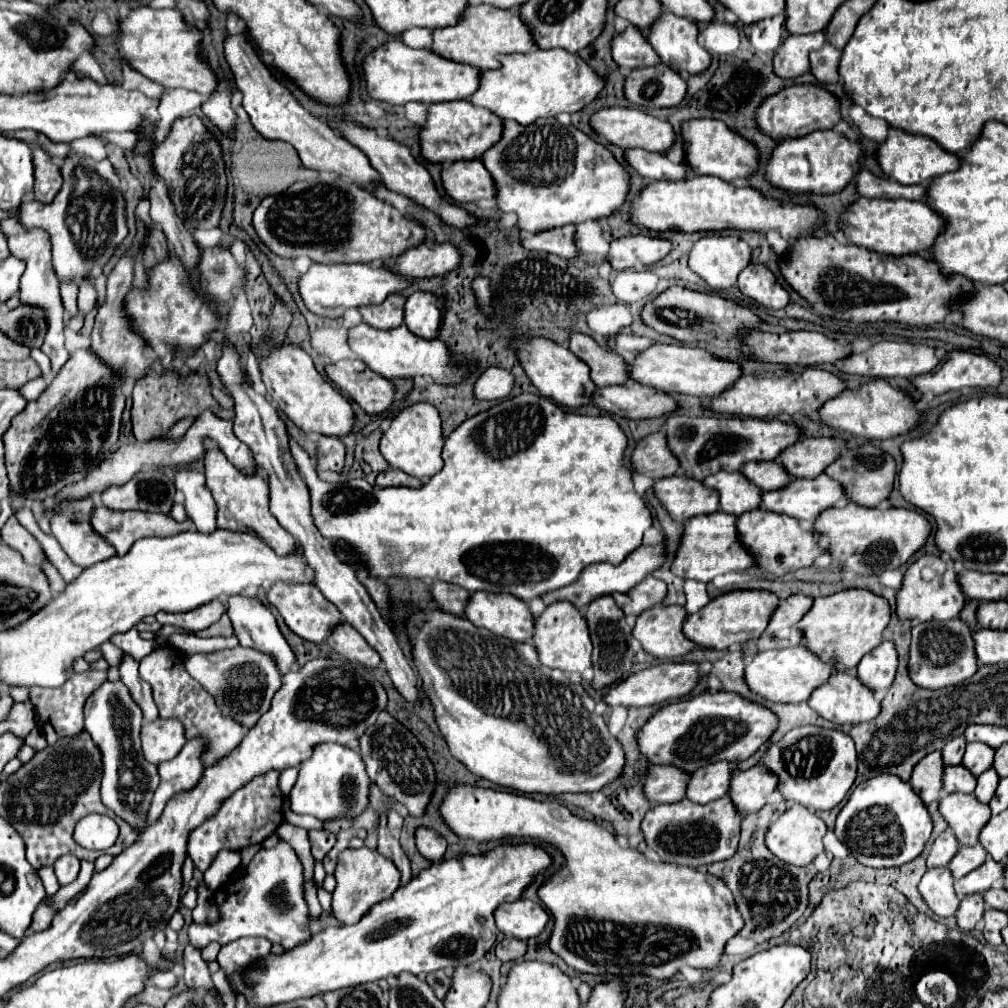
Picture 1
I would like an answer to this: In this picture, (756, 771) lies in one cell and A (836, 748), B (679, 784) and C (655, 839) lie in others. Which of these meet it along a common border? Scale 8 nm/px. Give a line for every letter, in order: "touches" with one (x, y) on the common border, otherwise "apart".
A: touches (771, 771)
B: apart
C: touches (735, 805)

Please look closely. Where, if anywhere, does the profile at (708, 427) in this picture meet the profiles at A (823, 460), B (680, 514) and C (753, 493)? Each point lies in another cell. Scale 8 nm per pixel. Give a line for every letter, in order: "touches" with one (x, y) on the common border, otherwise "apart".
A: touches (788, 447)
B: touches (691, 477)
C: touches (720, 471)

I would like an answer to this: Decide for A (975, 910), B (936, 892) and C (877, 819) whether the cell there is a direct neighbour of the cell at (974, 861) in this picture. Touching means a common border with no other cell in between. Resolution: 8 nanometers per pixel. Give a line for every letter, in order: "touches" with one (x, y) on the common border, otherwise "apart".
A: apart
B: touches (951, 872)
C: apart

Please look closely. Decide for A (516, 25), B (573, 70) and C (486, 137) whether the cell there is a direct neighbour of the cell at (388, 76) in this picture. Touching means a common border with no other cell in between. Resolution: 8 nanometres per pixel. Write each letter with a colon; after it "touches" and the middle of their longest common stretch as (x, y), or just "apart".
A: touches (455, 60)
B: touches (479, 85)
C: touches (449, 101)

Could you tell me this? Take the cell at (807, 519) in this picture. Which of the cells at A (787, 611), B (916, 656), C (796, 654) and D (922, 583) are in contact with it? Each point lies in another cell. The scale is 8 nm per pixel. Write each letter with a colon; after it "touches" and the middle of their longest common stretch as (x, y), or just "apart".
A: apart
B: apart
C: apart
D: apart

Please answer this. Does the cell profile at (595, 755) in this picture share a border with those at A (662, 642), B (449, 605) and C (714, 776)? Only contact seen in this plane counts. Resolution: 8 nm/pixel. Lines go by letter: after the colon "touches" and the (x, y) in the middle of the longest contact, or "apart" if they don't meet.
A: apart
B: touches (452, 613)
C: apart

